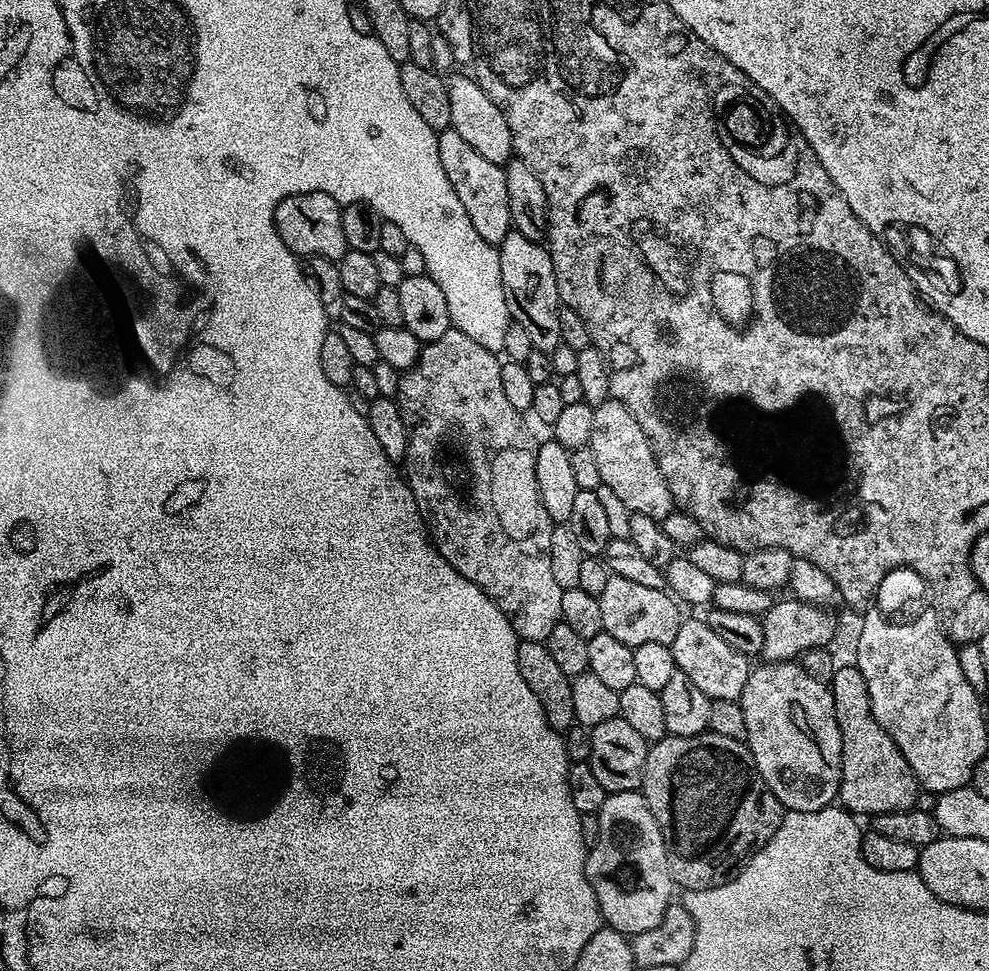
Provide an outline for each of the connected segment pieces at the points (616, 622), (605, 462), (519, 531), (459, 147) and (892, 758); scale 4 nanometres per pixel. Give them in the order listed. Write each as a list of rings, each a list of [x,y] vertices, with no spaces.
[[[609,575],[606,590],[602,590],[598,599],[602,610],[602,631],[618,638],[618,642],[626,642],[626,646],[632,649],[642,646],[642,642],[662,642],[671,646],[682,623],[681,605],[664,588],[641,586],[639,582],[630,582],[628,578]]]
[[[609,398],[593,407],[593,430],[587,447],[594,454],[601,485],[614,492],[629,514],[657,522],[667,521],[673,515],[672,495],[666,486],[666,478],[662,478],[662,470],[658,470],[656,455],[642,426],[638,426],[634,414],[630,414],[622,402]]]
[[[454,327],[449,328],[448,332],[442,334],[442,338],[438,338],[433,344],[425,344],[421,347],[420,361],[416,363],[416,367],[403,373],[400,377],[398,403],[400,416],[408,431],[408,449],[402,461],[402,472],[407,479],[408,489],[414,494],[416,505],[419,506],[425,517],[430,518],[434,543],[436,549],[442,554],[442,558],[446,558],[446,562],[450,562],[450,566],[454,566],[454,570],[458,570],[458,574],[462,574],[470,582],[477,584],[500,607],[502,614],[506,614],[506,618],[512,624],[512,628],[520,640],[544,642],[547,641],[550,630],[554,630],[554,626],[561,623],[564,589],[558,586],[554,574],[550,571],[550,538],[554,525],[546,514],[546,510],[542,506],[542,498],[538,494],[538,478],[534,474],[536,453],[534,451],[528,456],[530,450],[520,452],[520,444],[516,444],[516,417],[520,413],[516,412],[514,406],[510,406],[510,401],[506,398],[505,391],[502,390],[501,365],[497,353],[486,350],[484,346],[478,346],[478,342],[474,342],[474,338],[466,338],[466,334],[462,334]]]
[[[446,128],[436,137],[438,142],[438,162],[442,162],[442,170],[446,170],[446,178],[450,178],[450,186],[454,194],[458,194],[458,202],[466,206],[466,214],[470,214],[470,222],[474,222],[474,230],[482,234],[487,244],[499,246],[506,234],[513,231],[510,214],[510,198],[506,195],[506,174],[501,165],[490,162],[490,158],[482,158],[470,142],[462,139],[454,129]]]
[[[840,666],[831,676],[830,687],[836,700],[836,717],[842,734],[839,803],[860,818],[875,818],[887,812],[915,808],[922,785],[894,738],[890,738],[878,718],[874,718],[866,678],[862,678],[855,666]]]

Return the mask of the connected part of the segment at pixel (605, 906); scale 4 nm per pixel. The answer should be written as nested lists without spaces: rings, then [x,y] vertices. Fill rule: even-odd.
[[[639,791],[605,795],[598,815],[600,817],[598,838],[592,847],[587,849],[584,858],[586,874],[594,890],[594,898],[598,898],[603,923],[631,938],[642,934],[642,930],[651,930],[652,927],[658,926],[658,922],[662,922],[662,914],[666,914],[669,904],[674,900],[672,871],[668,865],[664,835],[646,798]]]

